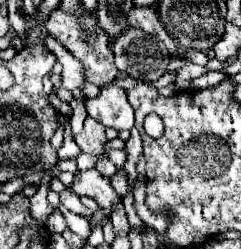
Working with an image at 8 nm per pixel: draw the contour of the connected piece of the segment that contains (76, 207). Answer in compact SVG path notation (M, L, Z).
M67 187L60 195L60 203L63 203L67 209L79 215L91 215L91 211L79 201L79 197Z

